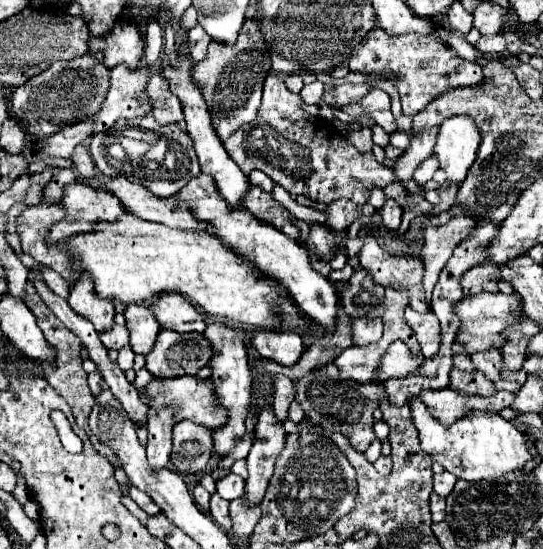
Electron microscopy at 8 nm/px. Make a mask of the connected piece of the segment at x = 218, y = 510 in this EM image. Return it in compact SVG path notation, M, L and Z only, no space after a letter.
M219 494L211 496L211 510L209 512L211 512L211 518L215 518L215 522L221 528L225 528L225 530L231 529L232 522L229 520L229 502L223 500Z

